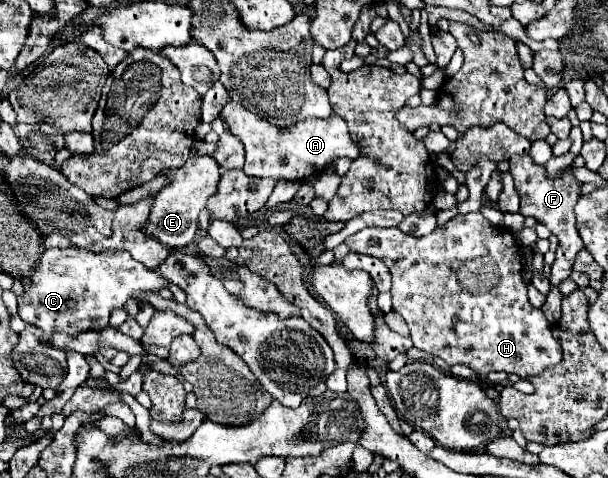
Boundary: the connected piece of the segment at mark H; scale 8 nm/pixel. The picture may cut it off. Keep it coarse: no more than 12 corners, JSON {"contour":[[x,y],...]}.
{"contour":[[480,212],[364,228],[416,348],[486,376],[562,362],[520,246]]}

